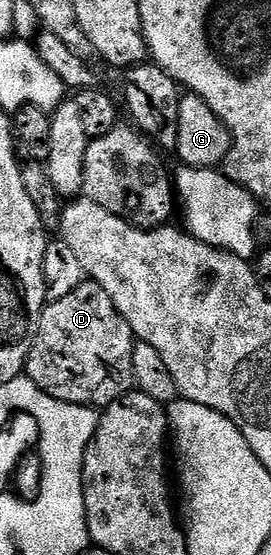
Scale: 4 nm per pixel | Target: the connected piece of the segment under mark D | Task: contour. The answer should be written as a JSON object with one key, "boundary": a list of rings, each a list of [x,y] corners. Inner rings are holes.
{"boundary":[[[85,279],[66,297],[45,303],[28,355],[26,375],[46,394],[50,394],[50,398],[58,398],[67,404],[80,404],[83,408],[103,410],[133,391],[132,371],[136,343],[138,341],[132,335],[126,318],[122,318],[122,314],[118,314],[118,306],[110,302],[110,294],[106,294],[106,290],[102,290],[102,286],[94,281]]]}

